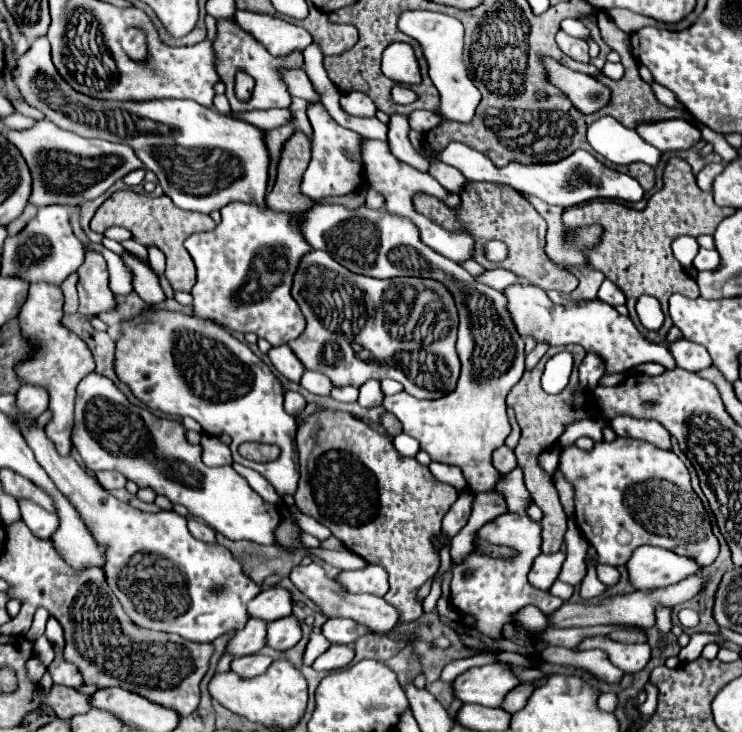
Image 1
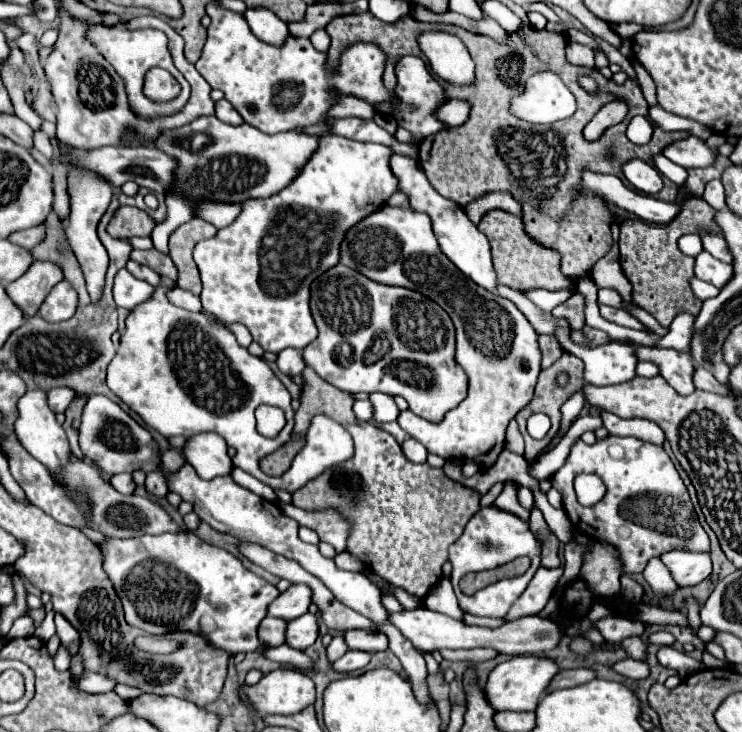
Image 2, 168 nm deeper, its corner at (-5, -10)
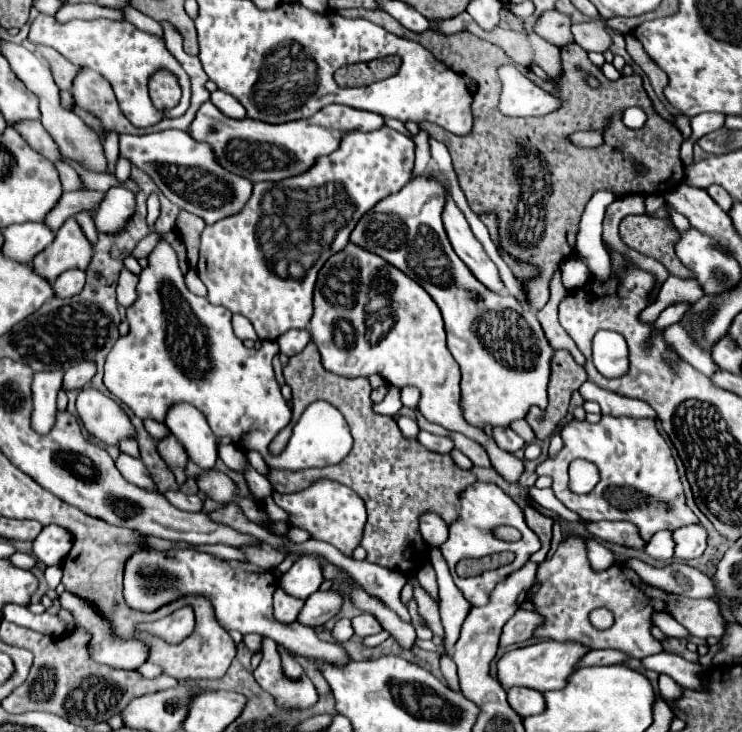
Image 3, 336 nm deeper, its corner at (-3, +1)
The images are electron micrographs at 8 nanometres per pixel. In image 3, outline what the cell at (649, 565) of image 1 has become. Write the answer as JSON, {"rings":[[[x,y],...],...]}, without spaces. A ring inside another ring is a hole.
{"rings":[[[685,525],[673,533],[675,539],[675,557],[677,559],[695,559],[701,557],[707,547],[707,531],[703,525]]]}

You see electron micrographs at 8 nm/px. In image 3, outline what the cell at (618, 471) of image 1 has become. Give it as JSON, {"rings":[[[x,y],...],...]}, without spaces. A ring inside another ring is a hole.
{"rings":[[[601,417],[599,423],[591,425],[587,421],[569,421],[561,429],[563,437],[563,449],[555,457],[547,457],[543,463],[537,465],[537,475],[549,475],[553,479],[553,493],[555,497],[571,511],[575,511],[581,521],[631,521],[639,527],[639,533],[645,541],[649,541],[657,531],[661,529],[671,529],[675,531],[677,527],[697,523],[695,513],[687,507],[685,495],[683,495],[683,485],[677,475],[677,465],[671,457],[671,449],[661,437],[661,433],[655,427],[653,419],[631,419],[631,417]],[[573,459],[587,459],[597,465],[599,469],[599,483],[593,487],[591,493],[587,495],[575,495],[567,489],[567,465]]]}

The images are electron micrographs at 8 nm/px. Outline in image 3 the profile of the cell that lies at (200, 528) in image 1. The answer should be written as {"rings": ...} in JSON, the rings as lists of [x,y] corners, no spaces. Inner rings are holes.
{"rings":[[[167,489],[163,493],[167,497],[167,501],[171,501],[171,505],[179,507],[181,511],[201,511],[203,501],[197,495],[183,495],[179,489]]]}

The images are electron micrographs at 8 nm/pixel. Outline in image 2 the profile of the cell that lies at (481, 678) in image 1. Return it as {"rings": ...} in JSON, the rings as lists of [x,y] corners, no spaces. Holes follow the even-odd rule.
{"rings":[[[515,656],[507,662],[497,664],[489,680],[485,682],[483,694],[489,702],[489,706],[497,712],[511,710],[511,712],[529,712],[535,710],[539,704],[539,696],[543,696],[543,690],[549,686],[551,678],[559,672],[557,664],[549,658],[537,658],[537,656]]]}

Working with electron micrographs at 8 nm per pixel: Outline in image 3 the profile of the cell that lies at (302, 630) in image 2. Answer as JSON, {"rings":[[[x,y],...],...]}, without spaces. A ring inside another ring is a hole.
{"rings":[[[327,589],[327,591],[315,591],[307,601],[303,611],[299,613],[299,623],[309,627],[319,627],[333,619],[345,601],[345,593],[339,589]]]}

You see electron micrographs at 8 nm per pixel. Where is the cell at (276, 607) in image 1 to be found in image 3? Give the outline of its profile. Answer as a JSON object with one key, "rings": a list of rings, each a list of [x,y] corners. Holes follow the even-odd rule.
{"rings":[[[305,555],[293,563],[293,567],[279,579],[279,585],[293,597],[307,599],[325,581],[319,557]]]}

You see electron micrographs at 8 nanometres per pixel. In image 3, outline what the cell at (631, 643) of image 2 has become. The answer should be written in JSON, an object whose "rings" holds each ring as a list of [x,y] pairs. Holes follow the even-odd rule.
{"rings":[[[569,537],[561,541],[551,559],[545,559],[537,567],[539,591],[531,597],[535,613],[543,617],[543,623],[533,631],[533,637],[555,639],[555,641],[579,641],[591,649],[619,649],[631,653],[635,659],[655,655],[663,651],[663,645],[651,635],[653,615],[669,613],[695,637],[721,639],[725,633],[725,619],[719,605],[711,599],[689,599],[665,589],[653,587],[639,579],[639,575],[627,567],[627,563],[615,563],[607,571],[595,573],[587,561],[587,547],[583,537]],[[607,607],[615,615],[615,623],[599,631],[589,623],[589,613],[593,609]]]}

